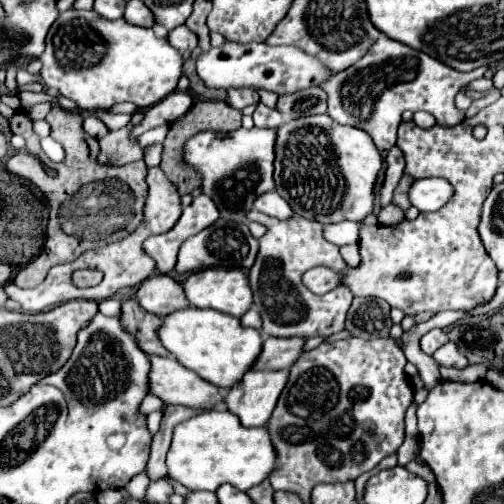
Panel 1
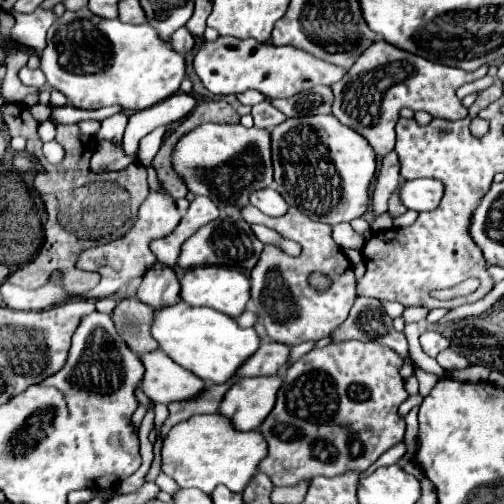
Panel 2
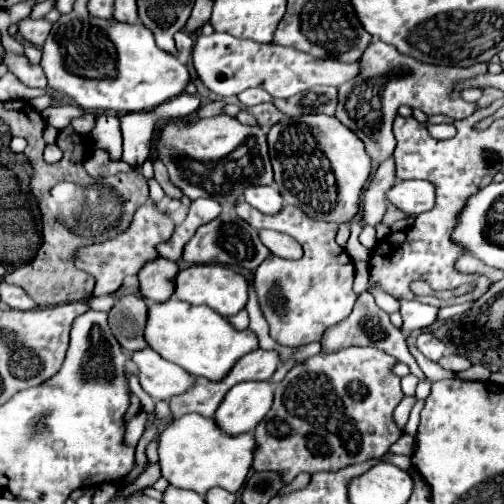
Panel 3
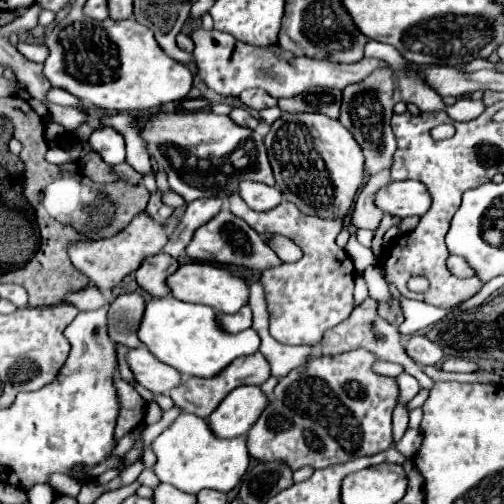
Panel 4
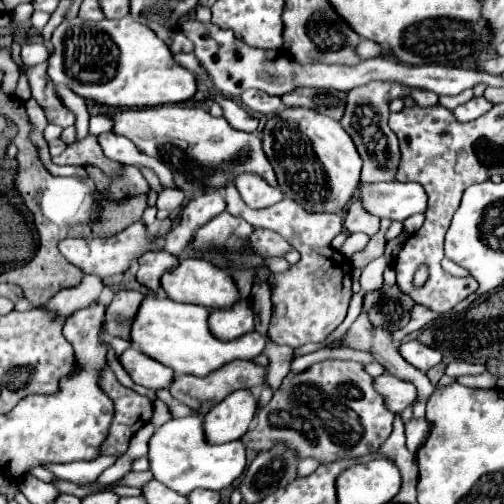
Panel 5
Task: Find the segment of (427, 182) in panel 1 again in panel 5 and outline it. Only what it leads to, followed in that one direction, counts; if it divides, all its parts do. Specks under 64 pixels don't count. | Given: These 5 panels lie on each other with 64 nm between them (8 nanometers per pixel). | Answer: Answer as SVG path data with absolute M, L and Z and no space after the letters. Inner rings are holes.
M416 182L360 184L358 200L368 214L388 220L406 220L412 214L426 212L426 192Z

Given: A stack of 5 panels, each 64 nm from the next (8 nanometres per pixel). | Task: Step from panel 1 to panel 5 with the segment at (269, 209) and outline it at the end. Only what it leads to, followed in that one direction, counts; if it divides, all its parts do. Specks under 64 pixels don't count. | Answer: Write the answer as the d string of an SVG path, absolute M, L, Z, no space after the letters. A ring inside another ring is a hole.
M244 172L244 176L238 176L236 188L250 208L268 208L282 200L282 192L278 188L272 188L266 180L260 180L260 176L252 172Z

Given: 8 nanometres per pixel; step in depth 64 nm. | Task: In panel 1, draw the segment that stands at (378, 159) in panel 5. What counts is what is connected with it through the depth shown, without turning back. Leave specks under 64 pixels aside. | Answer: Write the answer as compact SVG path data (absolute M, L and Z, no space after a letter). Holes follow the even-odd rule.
M380 34L366 56L320 86L328 92L328 116L340 124L350 124L368 132L376 148L388 152L396 144L396 128L400 124L400 114L405 110L430 112L438 124L446 126L464 120L466 112L456 108L454 98L464 84L482 78L486 70L486 66L480 66L472 72L458 72L420 50Z

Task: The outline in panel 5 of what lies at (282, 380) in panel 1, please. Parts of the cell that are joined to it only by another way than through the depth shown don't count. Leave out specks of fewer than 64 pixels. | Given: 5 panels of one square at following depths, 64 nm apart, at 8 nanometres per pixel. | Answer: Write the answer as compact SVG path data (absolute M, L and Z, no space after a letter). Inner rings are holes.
M236 390L222 402L214 404L204 416L204 432L208 444L224 444L240 440L256 414L256 398L250 390Z

